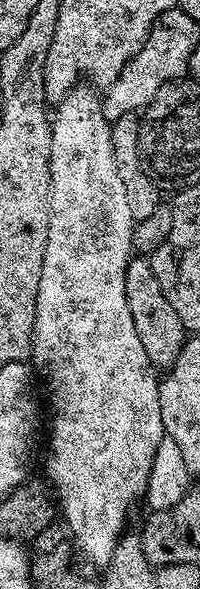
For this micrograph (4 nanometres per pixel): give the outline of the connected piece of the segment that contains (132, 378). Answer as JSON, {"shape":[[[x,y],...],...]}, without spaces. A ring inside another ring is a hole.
{"shape":[[[79,83],[57,102],[52,113],[52,155],[50,156],[50,218],[48,219],[48,243],[44,247],[44,263],[40,271],[40,287],[36,295],[36,315],[34,316],[34,336],[30,338],[30,356],[35,374],[42,376],[46,389],[50,392],[50,413],[54,418],[50,421],[50,454],[46,457],[45,480],[52,486],[60,517],[66,520],[70,528],[69,536],[73,544],[78,545],[90,556],[90,561],[98,567],[105,567],[112,559],[112,551],[126,525],[126,512],[133,507],[134,501],[141,502],[146,496],[148,479],[152,475],[152,459],[156,455],[156,447],[160,447],[164,436],[160,419],[159,378],[144,351],[144,343],[140,343],[140,335],[136,335],[136,326],[132,323],[132,313],[128,311],[128,299],[124,279],[126,267],[132,259],[134,247],[135,220],[128,207],[128,195],[124,191],[124,179],[116,171],[116,163],[112,155],[112,139],[110,138],[111,122],[102,113],[102,101],[99,94],[89,84]]]}

